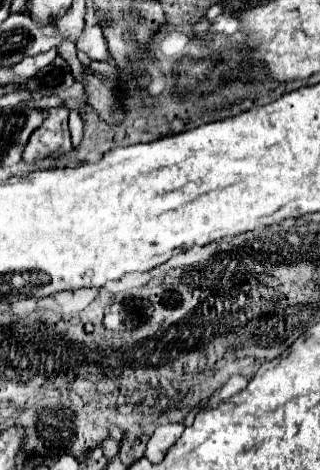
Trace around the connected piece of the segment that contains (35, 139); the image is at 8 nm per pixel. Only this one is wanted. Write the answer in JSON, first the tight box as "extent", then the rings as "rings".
{"extent":[23,108,71,164],"rings":[[[51,108],[45,122],[31,134],[23,160],[33,164],[39,160],[47,160],[57,152],[71,152],[71,134],[67,126],[69,110],[67,108]]]}

